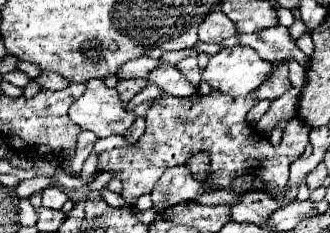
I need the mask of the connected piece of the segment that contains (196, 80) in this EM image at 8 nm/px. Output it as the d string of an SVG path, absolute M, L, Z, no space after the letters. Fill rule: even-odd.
M188 56L188 58L180 60L176 66L182 70L182 74L184 74L194 86L200 84L200 68L198 68L198 58L196 58L196 56Z

